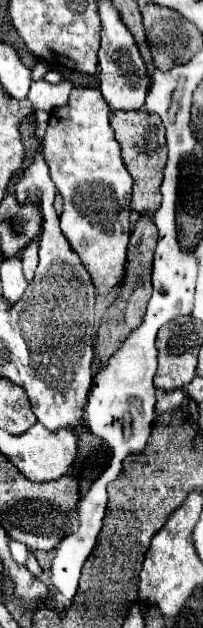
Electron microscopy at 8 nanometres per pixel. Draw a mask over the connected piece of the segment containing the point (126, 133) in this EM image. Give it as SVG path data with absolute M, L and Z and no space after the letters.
M137 110L131 114L113 114L111 112L111 126L115 130L115 140L121 146L123 162L133 176L133 200L131 208L143 216L153 216L155 210L161 206L161 182L163 182L163 168L167 162L167 146L165 146L165 128L155 114L147 110Z

